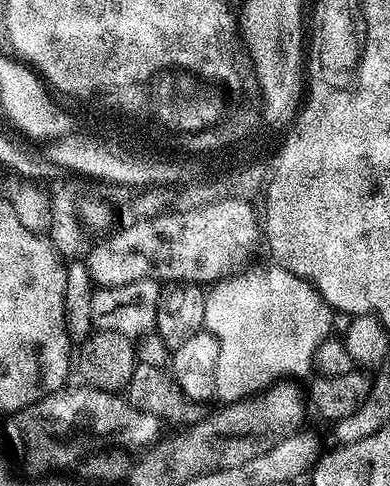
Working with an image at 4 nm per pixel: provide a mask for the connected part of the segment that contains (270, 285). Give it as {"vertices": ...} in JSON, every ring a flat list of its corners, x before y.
{"vertices":[[278,266,270,267,271,268,263,268,260,272,245,270,238,276,229,276,226,280,219,280,206,289,205,322,203,326,206,331,213,334,213,338,217,340,217,346,219,347,217,350,217,390,215,394,223,404,236,404,240,400,258,397,260,394,267,392,272,386,286,381,286,376,303,376,307,371,312,371,317,350,323,345,324,340,332,335,331,316,333,317,333,309,324,302,321,298,321,294,315,287,312,286,308,280,301,279,300,276,293,274,289,270]]}

